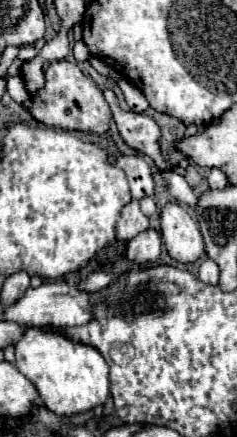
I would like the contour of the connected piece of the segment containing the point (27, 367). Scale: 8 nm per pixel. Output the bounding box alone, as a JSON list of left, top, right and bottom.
[16,326,110,416]

